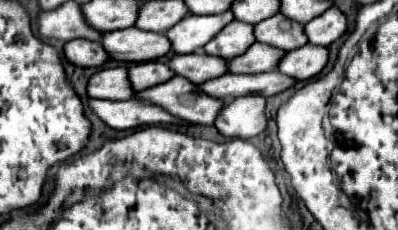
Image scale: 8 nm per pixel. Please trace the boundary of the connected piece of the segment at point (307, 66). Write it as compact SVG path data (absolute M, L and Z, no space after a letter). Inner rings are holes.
M303 45L283 55L277 63L277 71L293 79L311 79L325 67L325 63L327 63L327 47Z

